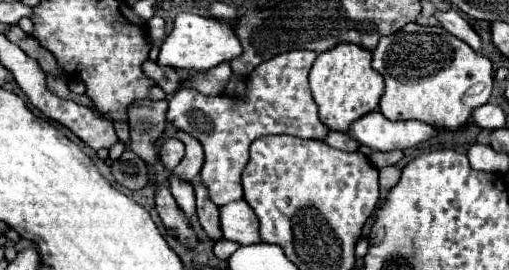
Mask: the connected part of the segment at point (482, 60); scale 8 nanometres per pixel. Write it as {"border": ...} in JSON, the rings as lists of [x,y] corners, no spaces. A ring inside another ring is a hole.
{"border":[[[409,23],[401,31],[381,37],[373,51],[373,69],[389,71],[383,75],[385,95],[379,103],[379,111],[387,119],[417,119],[443,131],[461,131],[469,123],[471,111],[485,105],[493,89],[491,61],[443,27]]]}

